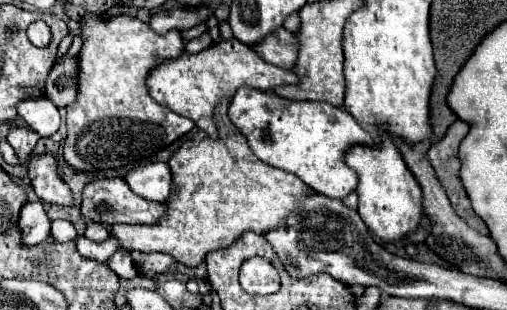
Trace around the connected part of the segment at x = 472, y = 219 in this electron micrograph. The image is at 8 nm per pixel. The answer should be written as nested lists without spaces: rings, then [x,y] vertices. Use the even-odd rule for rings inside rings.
[[[456,121],[448,127],[446,135],[434,143],[428,149],[428,159],[436,171],[438,181],[442,183],[454,211],[458,213],[458,217],[462,217],[470,227],[474,227],[476,231],[480,231],[482,235],[488,235],[488,227],[486,223],[474,213],[470,199],[460,183],[460,163],[458,163],[458,145],[460,141],[466,137],[468,133],[468,123],[464,121]]]

